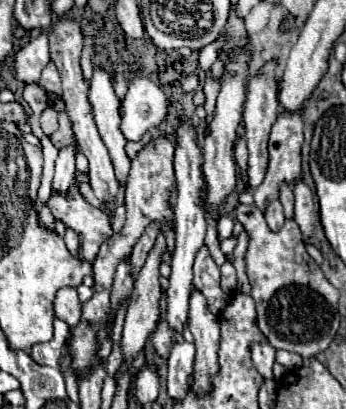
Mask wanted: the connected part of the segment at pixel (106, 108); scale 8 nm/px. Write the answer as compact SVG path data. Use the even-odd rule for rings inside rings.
M94 65L94 75L90 81L90 105L92 105L92 113L94 113L94 123L98 125L98 133L112 157L116 179L120 181L120 185L126 185L128 171L130 171L130 159L124 151L126 139L118 129L120 101L114 93L110 73L106 69L102 69L100 65Z

